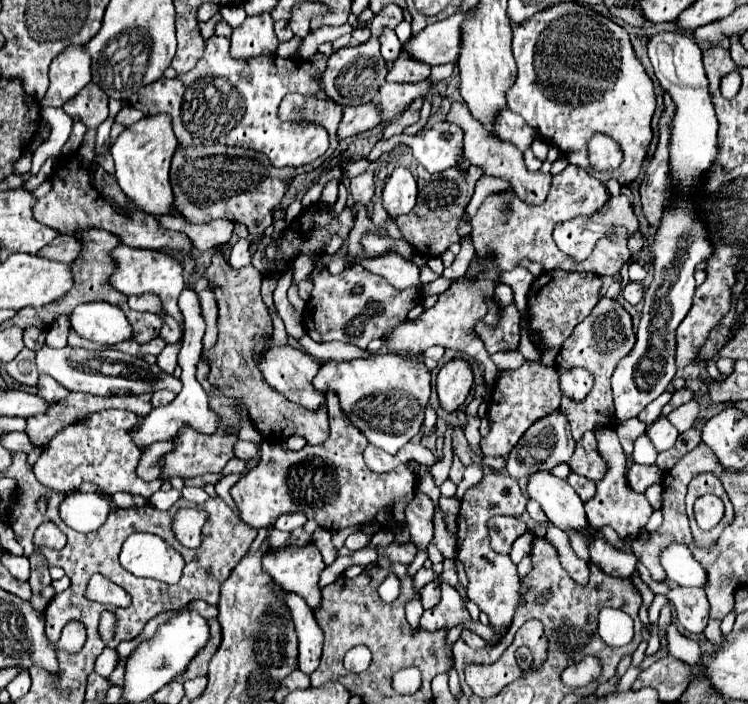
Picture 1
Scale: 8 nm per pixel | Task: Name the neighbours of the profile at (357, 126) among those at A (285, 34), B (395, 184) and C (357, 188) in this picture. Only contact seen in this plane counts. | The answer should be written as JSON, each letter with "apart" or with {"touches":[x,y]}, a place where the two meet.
{"A":"apart","B":"apart","C":"apart"}

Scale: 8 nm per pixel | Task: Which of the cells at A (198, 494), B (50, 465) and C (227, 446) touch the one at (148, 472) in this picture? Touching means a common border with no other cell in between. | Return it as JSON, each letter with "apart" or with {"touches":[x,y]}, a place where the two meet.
{"A":"apart","B":{"touches":[139,475]},"C":{"touches":[165,455]}}

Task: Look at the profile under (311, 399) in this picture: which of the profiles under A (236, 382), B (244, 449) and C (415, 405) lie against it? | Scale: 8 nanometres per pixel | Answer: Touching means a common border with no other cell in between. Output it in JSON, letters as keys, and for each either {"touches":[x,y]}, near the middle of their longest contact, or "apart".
{"A":{"touches":[277,389]},"B":"apart","C":{"touches":[313,382]}}

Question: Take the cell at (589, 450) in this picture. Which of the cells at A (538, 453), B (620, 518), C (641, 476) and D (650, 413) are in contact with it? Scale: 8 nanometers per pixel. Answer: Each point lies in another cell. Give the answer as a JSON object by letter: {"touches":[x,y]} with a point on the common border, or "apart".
{"A":{"touches":[572,451]},"B":{"touches":[600,456]},"C":"apart","D":"apart"}

